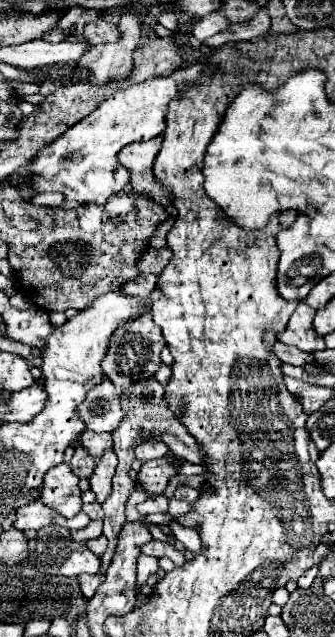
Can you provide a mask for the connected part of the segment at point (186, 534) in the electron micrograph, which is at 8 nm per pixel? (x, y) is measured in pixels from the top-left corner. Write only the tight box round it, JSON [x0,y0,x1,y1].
[167,518,201,554]

